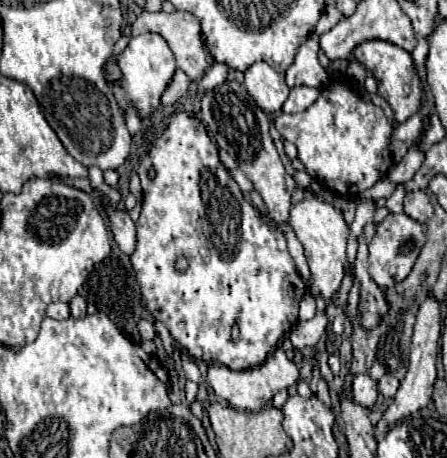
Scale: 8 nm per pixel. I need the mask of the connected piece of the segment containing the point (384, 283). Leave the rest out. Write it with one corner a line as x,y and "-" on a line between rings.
390,213
376,227
376,235
368,245
368,251
370,251
368,273
376,281
376,285
384,287
384,289
390,289
396,283
400,283
402,279
406,279
410,269
414,267
414,261
416,261
420,249
424,247
424,241
426,241
426,235
424,235
424,229
422,229
422,225
418,221
414,221
406,213
400,213
400,215

